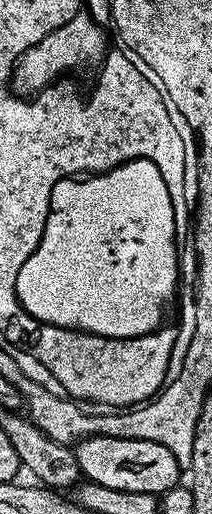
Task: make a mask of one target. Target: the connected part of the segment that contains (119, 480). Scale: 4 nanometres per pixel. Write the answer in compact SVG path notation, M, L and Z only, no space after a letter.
M91 435L76 444L76 457L82 476L88 482L107 485L107 489L123 489L127 493L151 493L162 496L178 486L183 468L177 464L175 453L159 441L120 439L110 435Z

